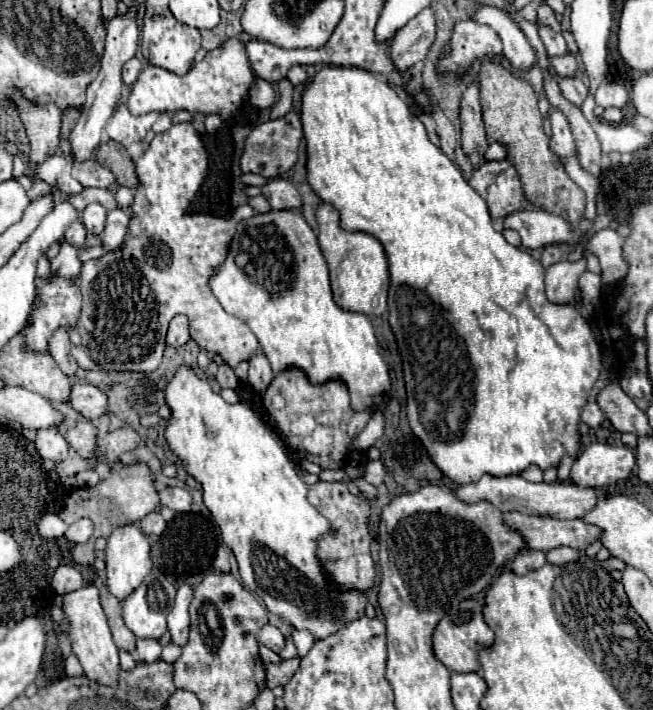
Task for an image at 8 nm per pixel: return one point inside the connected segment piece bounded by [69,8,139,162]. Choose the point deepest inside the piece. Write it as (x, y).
(122, 42)

